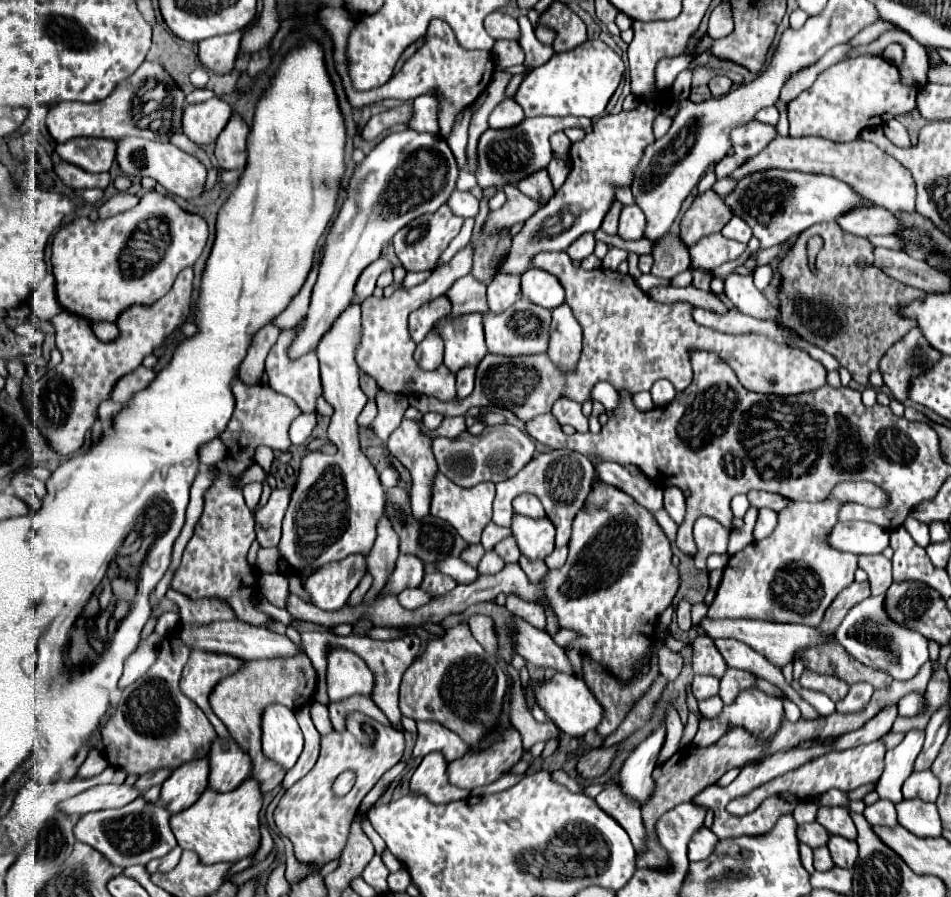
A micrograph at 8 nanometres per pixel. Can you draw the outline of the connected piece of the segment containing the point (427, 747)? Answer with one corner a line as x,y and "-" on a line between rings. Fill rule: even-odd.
418,721
418,741
414,753
426,755
432,751
442,751
446,761
462,757
468,749
466,743
448,727
442,727
434,721

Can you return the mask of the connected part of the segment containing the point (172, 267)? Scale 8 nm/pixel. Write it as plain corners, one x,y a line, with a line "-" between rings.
146,191
138,205
130,211
118,213
110,219
90,221
88,217
78,217
68,225
60,227
52,241
52,273
56,279
56,297
58,303
76,313
90,323
96,319
116,321
116,317
130,305
142,303
152,305
162,295
166,295
182,271
182,267
192,267
200,257
204,245
208,241
208,225
200,215
184,211
178,203
174,203
168,195
158,191

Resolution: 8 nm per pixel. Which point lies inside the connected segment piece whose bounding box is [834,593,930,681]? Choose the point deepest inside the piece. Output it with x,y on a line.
868,633

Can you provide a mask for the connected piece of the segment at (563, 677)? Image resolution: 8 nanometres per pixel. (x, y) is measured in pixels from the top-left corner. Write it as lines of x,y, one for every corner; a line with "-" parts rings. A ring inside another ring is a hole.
556,673
552,679
544,679
542,685
536,689
536,703
542,705
542,709
546,709
548,717
562,733
568,733
572,737
580,737
596,729
604,717
604,707
588,689
584,679
566,673

